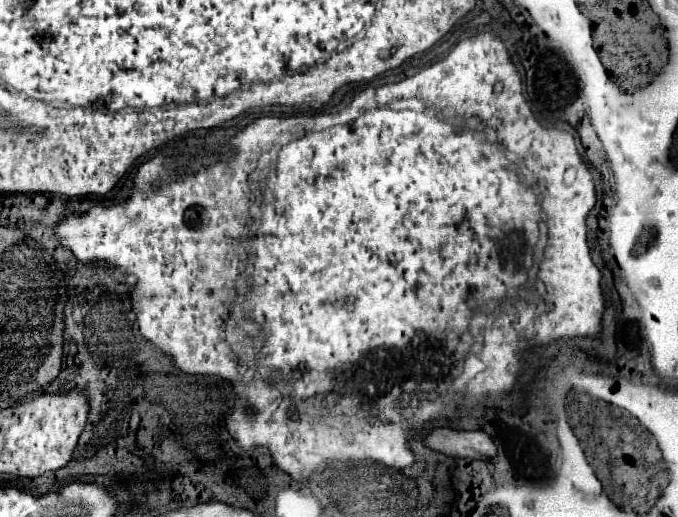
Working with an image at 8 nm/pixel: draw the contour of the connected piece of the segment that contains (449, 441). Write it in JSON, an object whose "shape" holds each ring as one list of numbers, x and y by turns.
{"shape":[[451,427,431,429,423,437,425,447,449,455,449,457,469,457,469,459,491,459,497,449,485,431,457,431]]}

